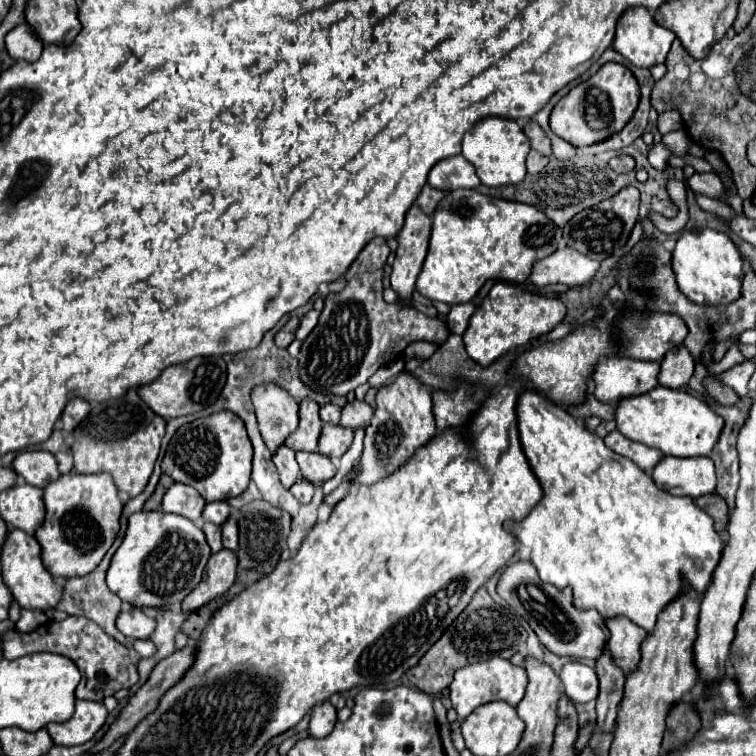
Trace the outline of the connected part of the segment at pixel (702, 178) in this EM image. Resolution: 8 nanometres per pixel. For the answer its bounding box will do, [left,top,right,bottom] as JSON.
[686,173,724,201]

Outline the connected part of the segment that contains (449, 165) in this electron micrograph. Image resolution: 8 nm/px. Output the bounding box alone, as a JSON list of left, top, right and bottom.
[428,155,480,189]

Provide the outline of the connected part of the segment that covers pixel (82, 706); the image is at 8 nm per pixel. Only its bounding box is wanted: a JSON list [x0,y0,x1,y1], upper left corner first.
[46,701,106,747]

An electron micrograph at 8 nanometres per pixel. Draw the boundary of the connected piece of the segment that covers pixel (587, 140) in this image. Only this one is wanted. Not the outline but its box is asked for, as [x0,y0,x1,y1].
[550,63,640,147]

